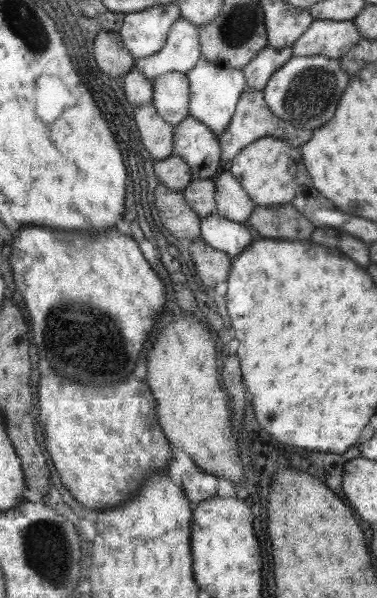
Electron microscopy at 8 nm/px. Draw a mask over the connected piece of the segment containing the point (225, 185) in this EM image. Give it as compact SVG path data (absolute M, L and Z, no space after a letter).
M223 171L214 181L215 212L238 223L246 222L256 204L247 196L229 171Z

